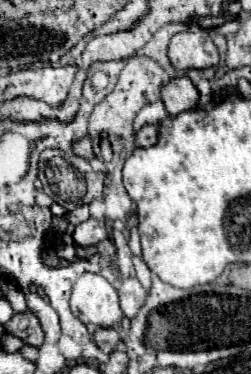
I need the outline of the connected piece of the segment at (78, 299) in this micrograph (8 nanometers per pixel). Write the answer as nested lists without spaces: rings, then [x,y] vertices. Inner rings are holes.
[[[82,274],[76,280],[70,308],[84,324],[98,328],[110,328],[124,316],[118,306],[118,292],[100,274]]]

